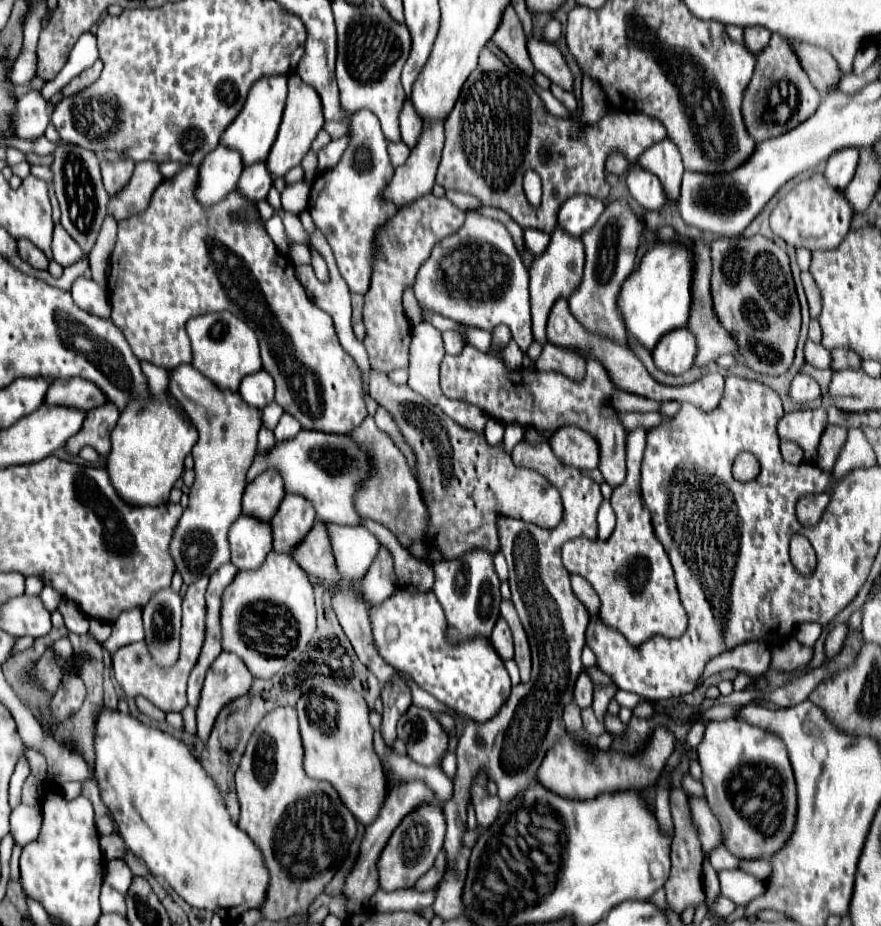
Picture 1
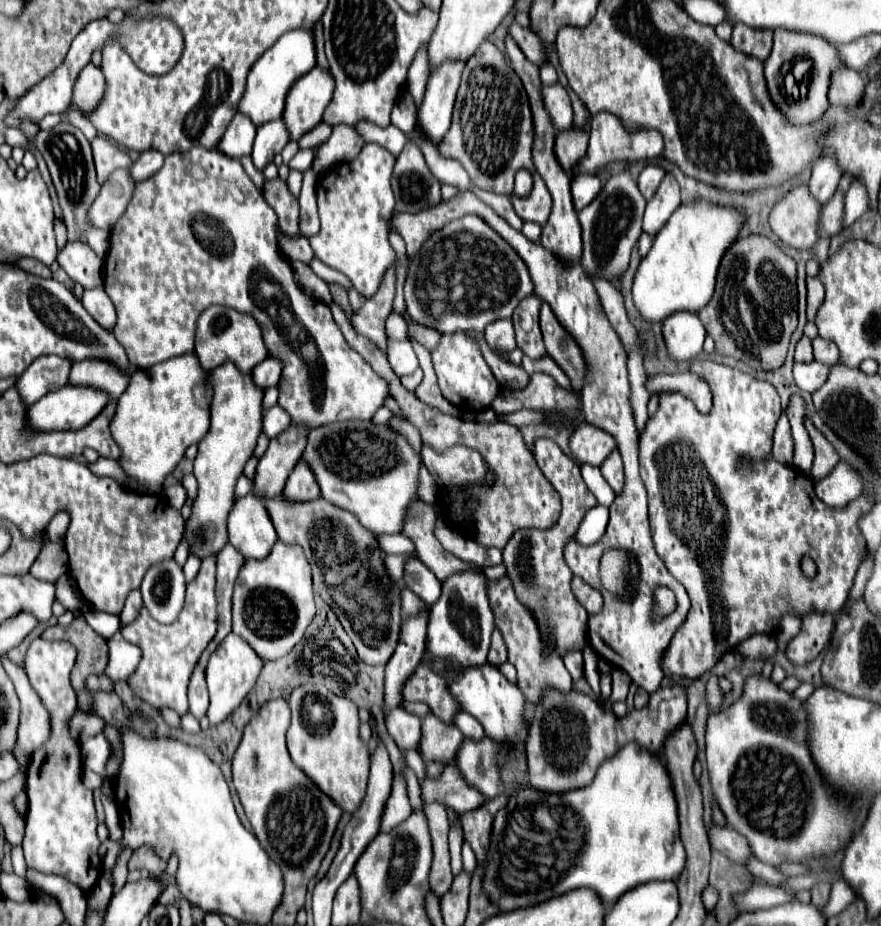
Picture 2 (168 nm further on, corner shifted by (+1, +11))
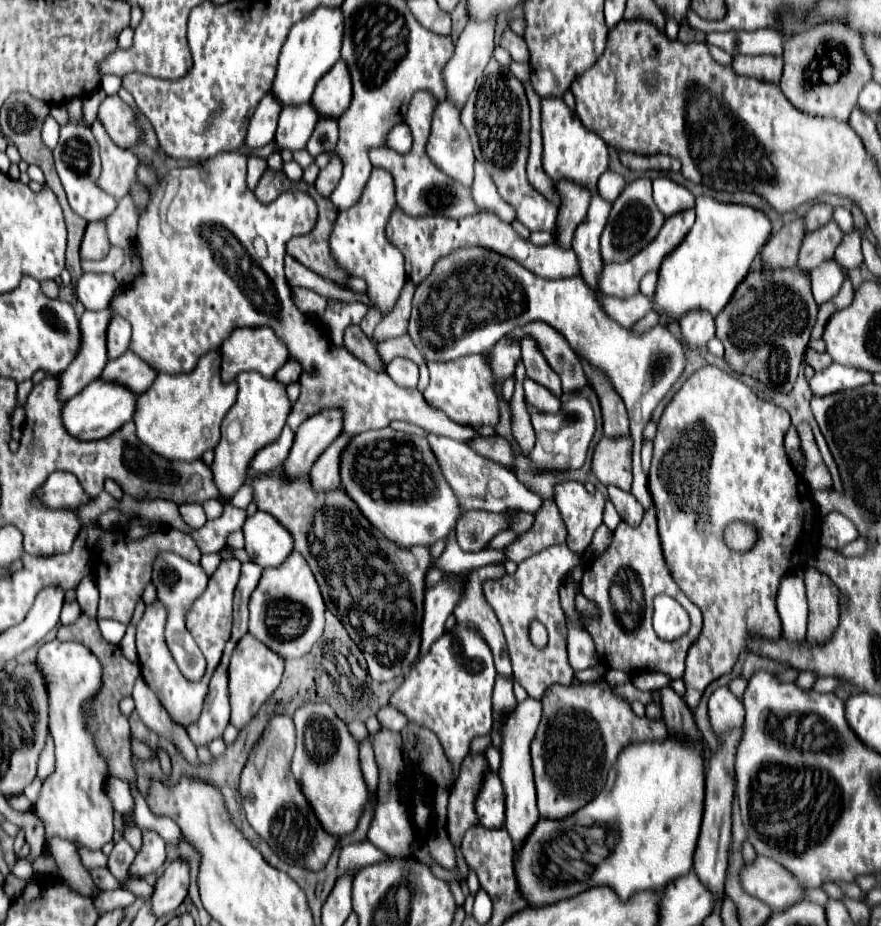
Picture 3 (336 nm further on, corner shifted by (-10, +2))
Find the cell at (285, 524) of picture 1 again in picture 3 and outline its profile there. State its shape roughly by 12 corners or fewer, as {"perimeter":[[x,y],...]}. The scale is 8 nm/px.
{"perimeter":[[340,434],[314,462],[310,480],[318,492],[340,486],[340,456],[352,440]]}

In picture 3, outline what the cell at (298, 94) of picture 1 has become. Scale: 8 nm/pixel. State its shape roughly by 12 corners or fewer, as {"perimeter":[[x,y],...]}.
{"perimeter":[[338,60],[316,84],[312,106],[340,116],[352,100],[352,80]]}

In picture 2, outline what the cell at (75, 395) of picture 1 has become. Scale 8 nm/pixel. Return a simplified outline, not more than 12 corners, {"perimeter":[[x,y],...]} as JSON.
{"perimeter":[[97,359],[73,363],[69,385],[105,391],[111,399],[127,387],[127,375]]}

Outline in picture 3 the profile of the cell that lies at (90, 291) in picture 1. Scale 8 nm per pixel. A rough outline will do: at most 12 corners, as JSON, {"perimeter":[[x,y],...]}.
{"perimeter":[[114,316],[108,326],[108,358],[128,350],[130,324]]}

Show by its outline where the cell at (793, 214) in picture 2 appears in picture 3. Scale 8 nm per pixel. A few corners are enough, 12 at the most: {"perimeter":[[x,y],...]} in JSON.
{"perimeter":[[802,218],[784,226],[760,252],[762,270],[796,268]]}

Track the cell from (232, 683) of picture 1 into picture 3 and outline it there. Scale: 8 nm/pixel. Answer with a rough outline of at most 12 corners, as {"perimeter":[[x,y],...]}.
{"perimeter":[[250,632],[230,660],[230,724],[244,728],[278,688],[284,658]]}

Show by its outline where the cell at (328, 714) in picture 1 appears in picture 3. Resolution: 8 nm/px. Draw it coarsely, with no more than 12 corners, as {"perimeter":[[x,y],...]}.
{"perimeter":[[328,704],[294,714],[292,774],[328,834],[368,802],[358,742]]}

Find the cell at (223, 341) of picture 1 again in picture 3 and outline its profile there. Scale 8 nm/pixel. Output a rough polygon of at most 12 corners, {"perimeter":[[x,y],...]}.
{"perimeter":[[270,326],[238,328],[222,344],[222,380],[274,378],[288,348]]}

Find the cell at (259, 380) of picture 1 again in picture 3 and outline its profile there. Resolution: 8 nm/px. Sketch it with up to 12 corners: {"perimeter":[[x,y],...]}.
{"perimeter":[[290,360],[276,372],[276,380],[288,386],[302,374],[300,362]]}

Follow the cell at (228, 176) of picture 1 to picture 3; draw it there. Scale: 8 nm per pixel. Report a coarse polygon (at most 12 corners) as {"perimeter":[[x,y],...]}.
{"perimeter":[[272,92],[260,100],[250,120],[246,144],[272,142],[282,104]]}

